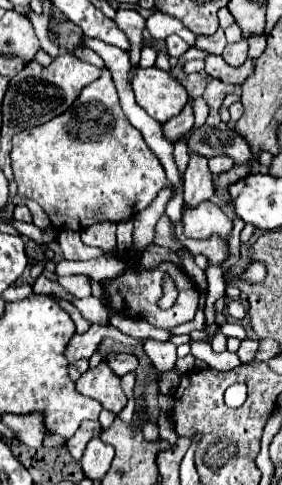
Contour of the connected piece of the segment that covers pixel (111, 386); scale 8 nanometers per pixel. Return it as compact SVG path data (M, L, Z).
M105 359L97 367L87 369L77 379L77 391L85 397L97 399L103 409L109 409L113 413L119 413L127 405L127 397L121 387L121 377L111 371Z

